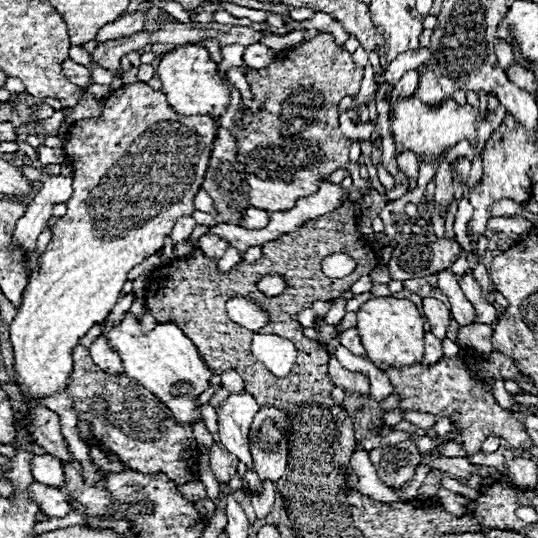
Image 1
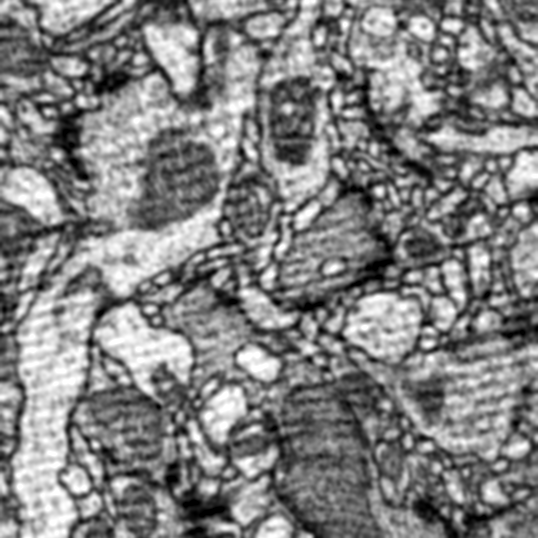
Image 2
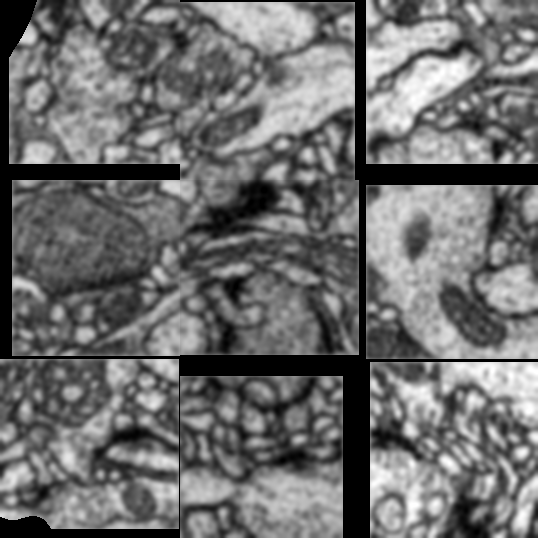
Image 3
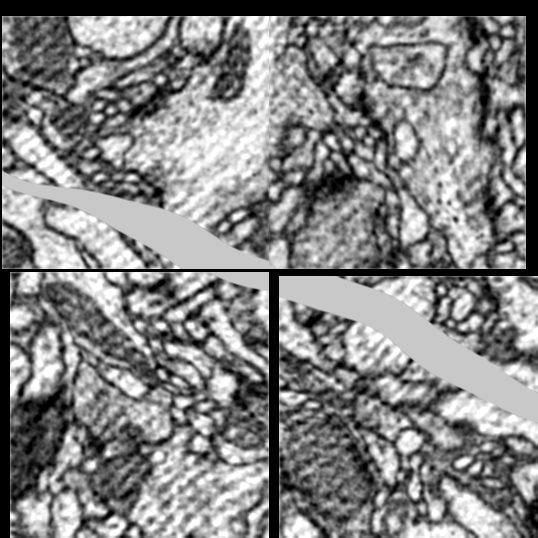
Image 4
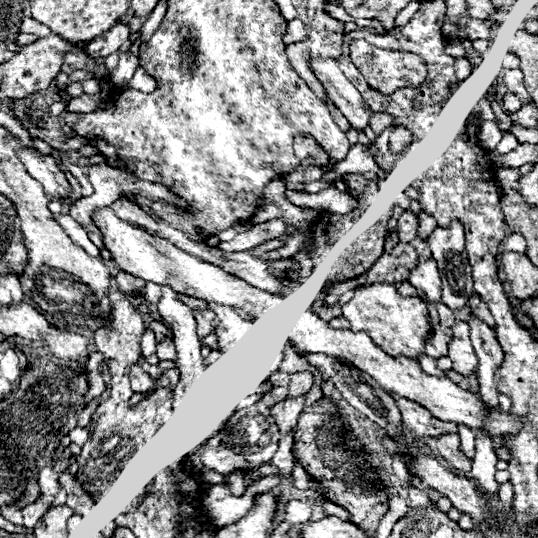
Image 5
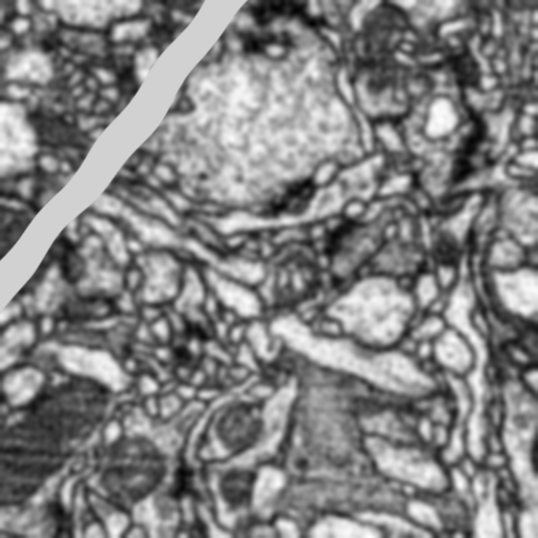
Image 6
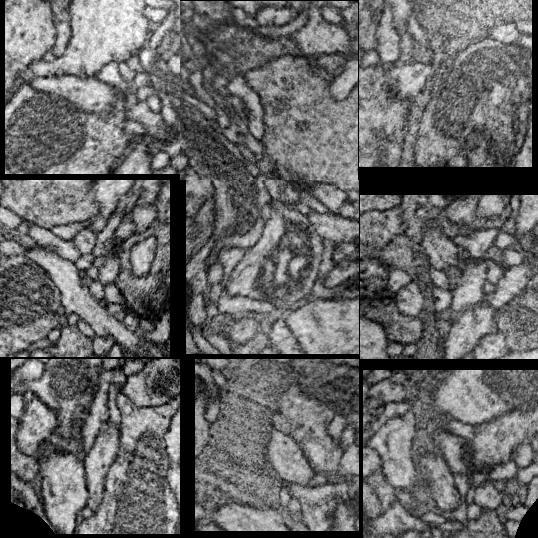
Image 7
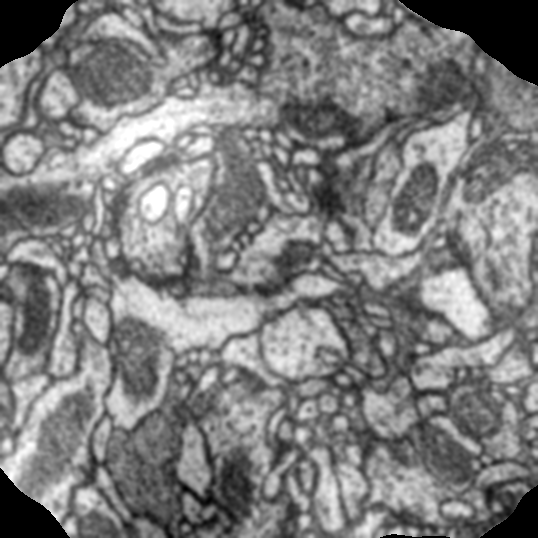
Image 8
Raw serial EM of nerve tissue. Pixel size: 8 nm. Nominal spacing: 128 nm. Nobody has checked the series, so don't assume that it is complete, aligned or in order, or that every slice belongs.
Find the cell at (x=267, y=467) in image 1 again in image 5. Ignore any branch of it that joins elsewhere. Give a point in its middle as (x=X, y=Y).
(x=246, y=441)

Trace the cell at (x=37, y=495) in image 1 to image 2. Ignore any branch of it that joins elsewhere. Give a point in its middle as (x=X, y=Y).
(x=89, y=508)

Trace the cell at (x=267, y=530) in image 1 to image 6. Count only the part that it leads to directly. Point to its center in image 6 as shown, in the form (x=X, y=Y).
(x=332, y=535)

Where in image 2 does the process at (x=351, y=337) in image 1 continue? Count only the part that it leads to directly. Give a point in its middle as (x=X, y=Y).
(x=332, y=347)

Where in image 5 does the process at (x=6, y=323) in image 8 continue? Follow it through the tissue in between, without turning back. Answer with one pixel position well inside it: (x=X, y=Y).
(x=81, y=503)

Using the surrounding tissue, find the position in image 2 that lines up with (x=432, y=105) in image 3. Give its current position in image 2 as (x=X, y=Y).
(x=85, y=199)

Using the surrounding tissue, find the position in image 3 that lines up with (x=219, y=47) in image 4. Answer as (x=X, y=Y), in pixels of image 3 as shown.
(x=492, y=306)

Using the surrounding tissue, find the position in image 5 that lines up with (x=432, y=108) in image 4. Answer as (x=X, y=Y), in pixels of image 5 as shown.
(x=420, y=110)

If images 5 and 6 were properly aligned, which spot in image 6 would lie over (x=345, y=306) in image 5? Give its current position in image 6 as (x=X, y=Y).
(x=339, y=308)

